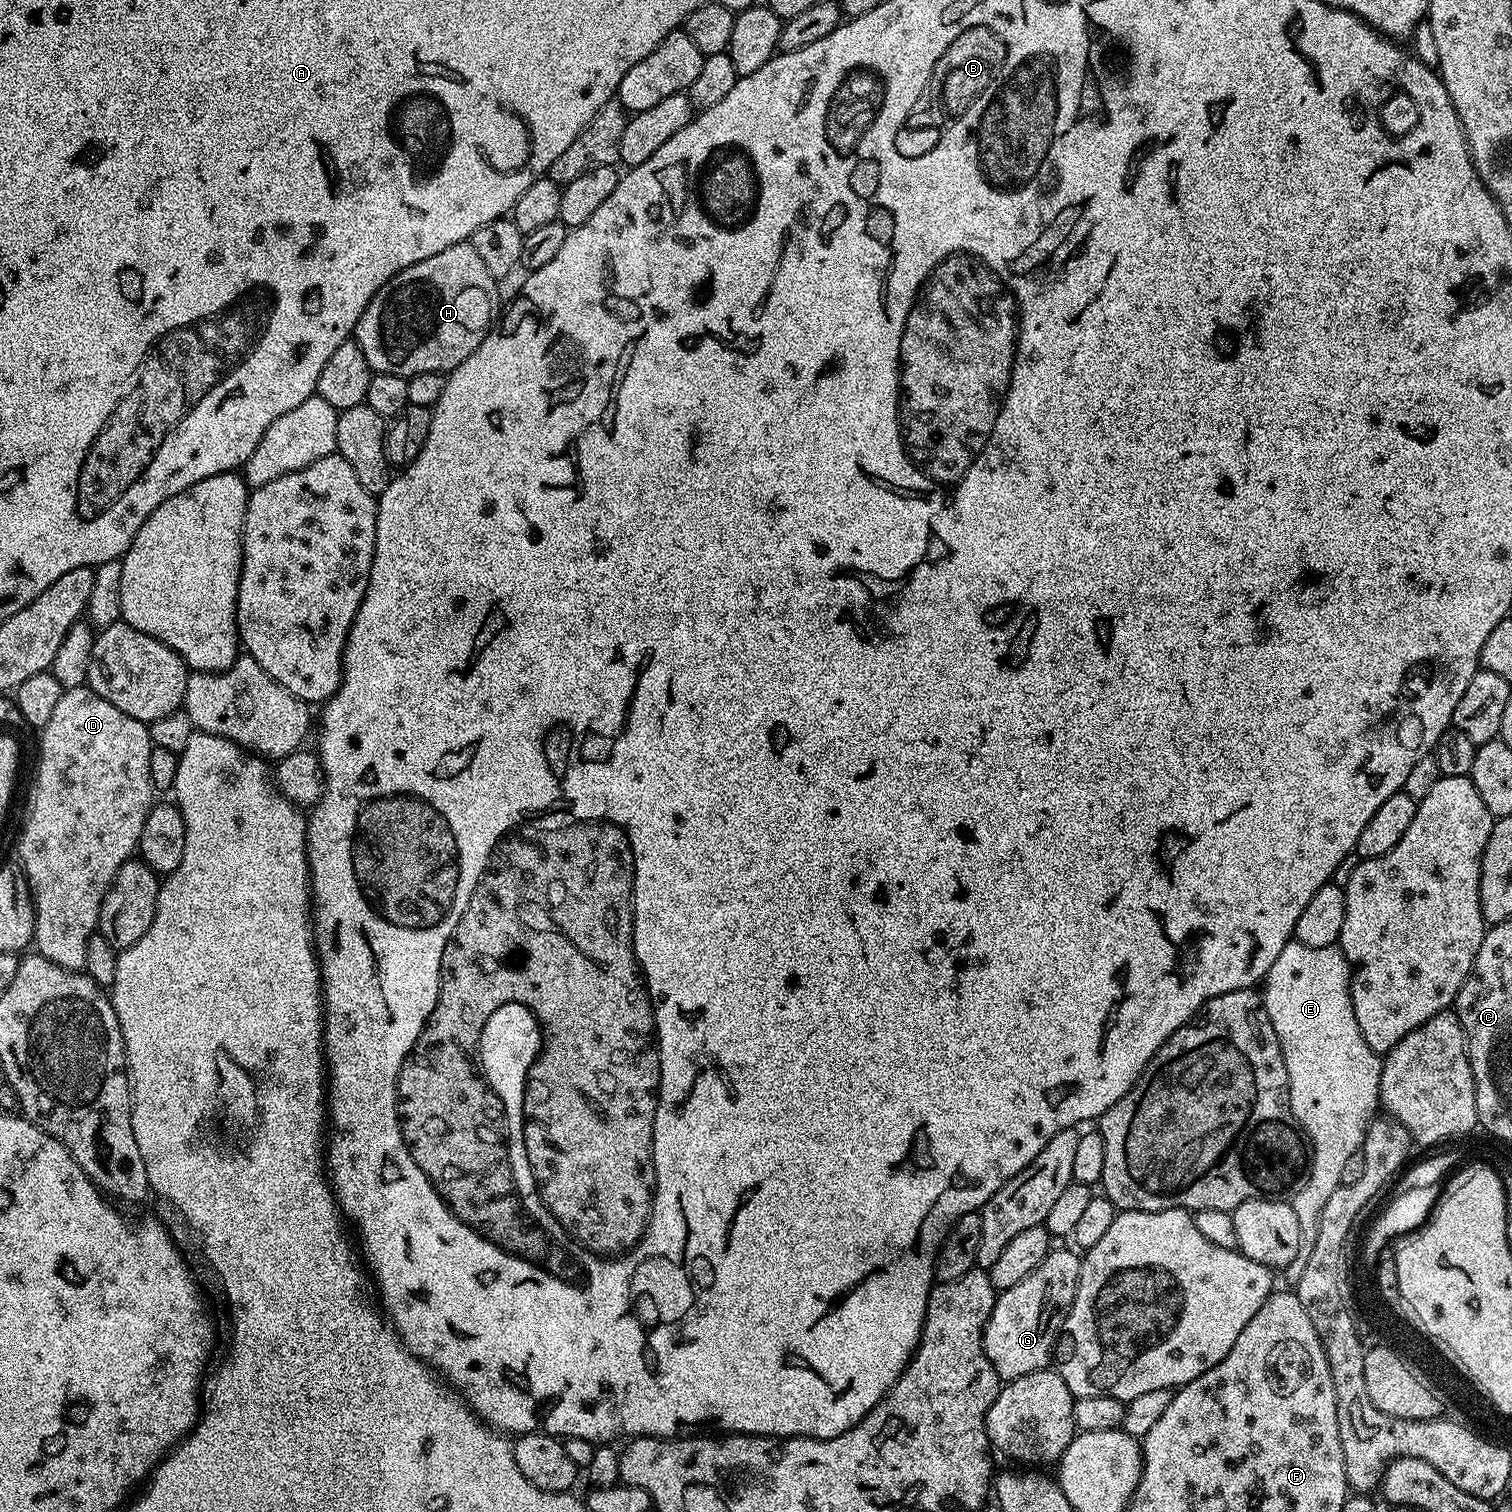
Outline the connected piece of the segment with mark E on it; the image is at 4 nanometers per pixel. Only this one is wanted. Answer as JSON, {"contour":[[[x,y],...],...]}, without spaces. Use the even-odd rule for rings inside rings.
{"contour":[[[1295,938],[1289,940],[1286,946],[1282,946],[1282,954],[1274,958],[1274,966],[1270,966],[1262,981],[1262,999],[1266,1014],[1274,1026],[1274,1034],[1278,1034],[1286,1062],[1292,1113],[1310,1145],[1310,1167],[1307,1169],[1306,1179],[1290,1200],[1294,1214],[1298,1214],[1300,1227],[1300,1245],[1296,1258],[1303,1265],[1314,1251],[1314,1242],[1318,1242],[1318,1218],[1322,1218],[1322,1206],[1326,1206],[1330,1194],[1334,1194],[1334,1190],[1340,1187],[1342,1169],[1350,1154],[1363,1149],[1368,1125],[1377,1115],[1382,1056],[1381,1053],[1370,1050],[1366,1038],[1362,1038],[1362,1030],[1358,1030],[1352,1005],[1352,970],[1348,967],[1344,951],[1336,944],[1314,949]]]}

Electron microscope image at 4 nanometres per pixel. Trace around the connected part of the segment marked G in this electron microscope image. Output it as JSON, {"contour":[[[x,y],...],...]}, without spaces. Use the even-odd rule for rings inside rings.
{"contour":[[[1049,1252],[1034,1274],[997,1295],[994,1310],[984,1327],[984,1349],[986,1358],[990,1358],[990,1366],[994,1366],[1001,1381],[1017,1380],[1049,1367],[1056,1341],[1078,1290],[1081,1257],[1072,1252]]]}

